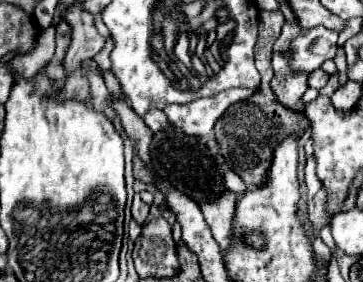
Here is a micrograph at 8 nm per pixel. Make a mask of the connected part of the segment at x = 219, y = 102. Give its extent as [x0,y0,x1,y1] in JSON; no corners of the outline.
[163,90,255,136]

